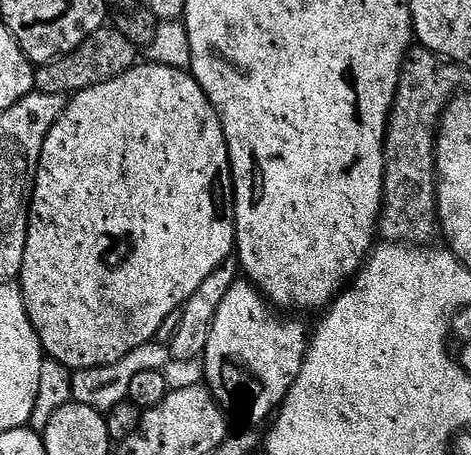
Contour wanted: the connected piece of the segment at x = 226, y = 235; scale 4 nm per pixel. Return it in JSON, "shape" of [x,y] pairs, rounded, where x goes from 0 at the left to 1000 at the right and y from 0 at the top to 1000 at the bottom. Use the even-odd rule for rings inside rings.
{"shape":[[[308,138],[287,141],[263,165],[236,178],[214,178],[155,207],[146,215],[132,259],[106,281],[93,332],[85,341],[81,382],[72,387],[72,426],[64,433],[64,497],[55,519],[51,578],[42,602],[47,655],[68,701],[68,719],[85,745],[96,782],[125,793],[146,815],[210,811],[217,802],[244,802],[299,758],[321,756],[344,723],[344,712],[367,699],[395,659],[465,591],[490,571],[501,547],[497,525],[497,393],[488,387],[488,334],[476,288],[442,209],[425,191],[412,163],[393,152]]]}

